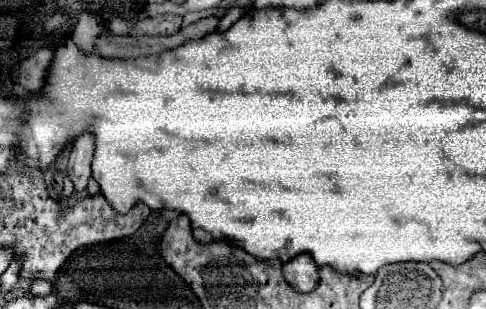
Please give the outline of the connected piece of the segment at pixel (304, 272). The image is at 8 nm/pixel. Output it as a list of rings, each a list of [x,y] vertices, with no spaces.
[[[301,255],[283,265],[285,281],[299,293],[311,293],[319,285],[317,265],[311,261],[311,255]]]

